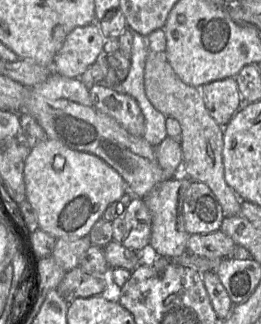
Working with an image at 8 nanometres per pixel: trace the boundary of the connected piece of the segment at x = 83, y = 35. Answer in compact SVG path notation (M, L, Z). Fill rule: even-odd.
M99 23L74 28L54 59L54 72L68 78L80 78L104 53L104 43Z

